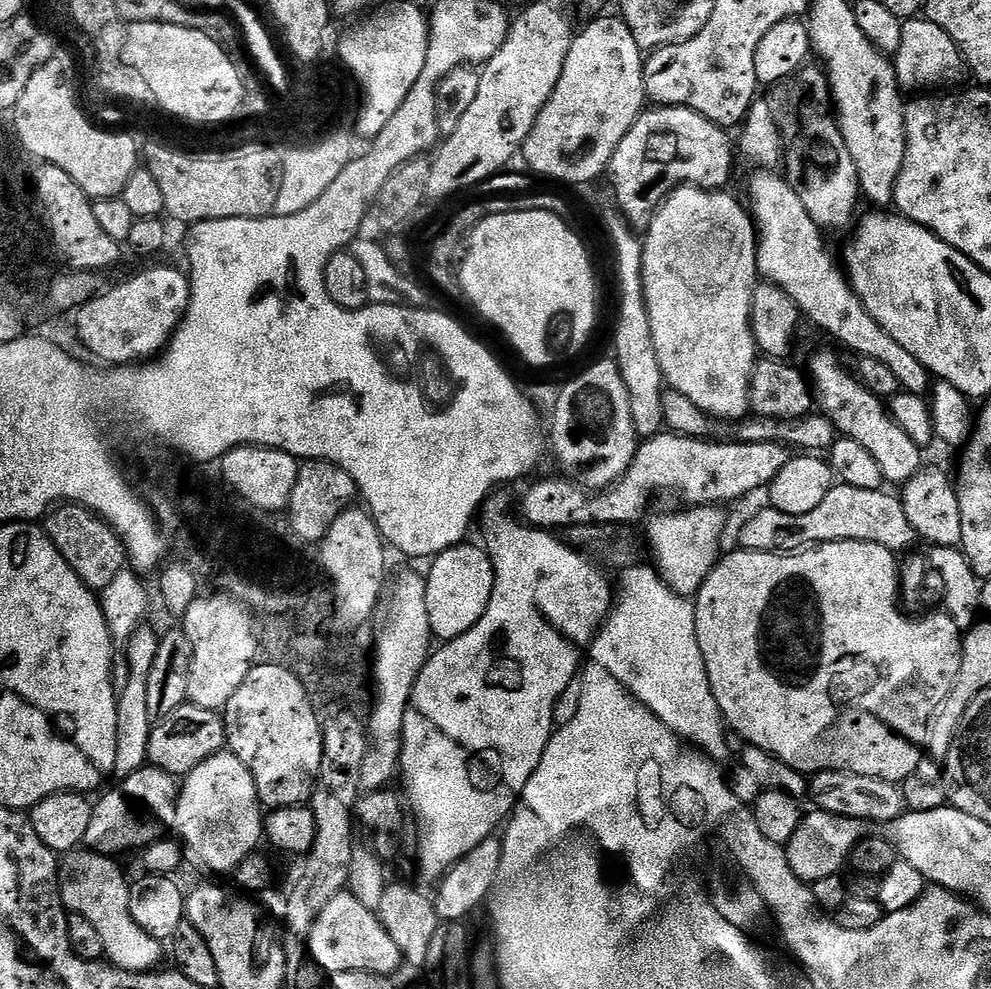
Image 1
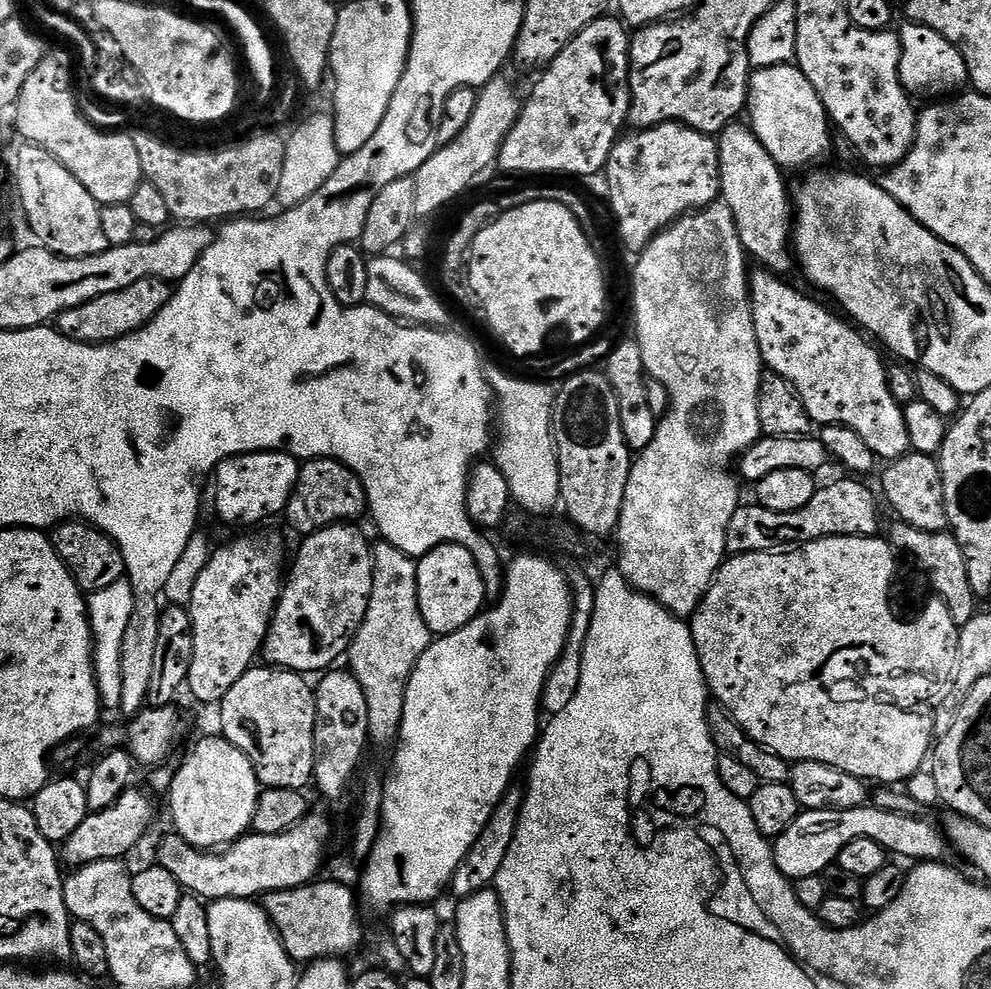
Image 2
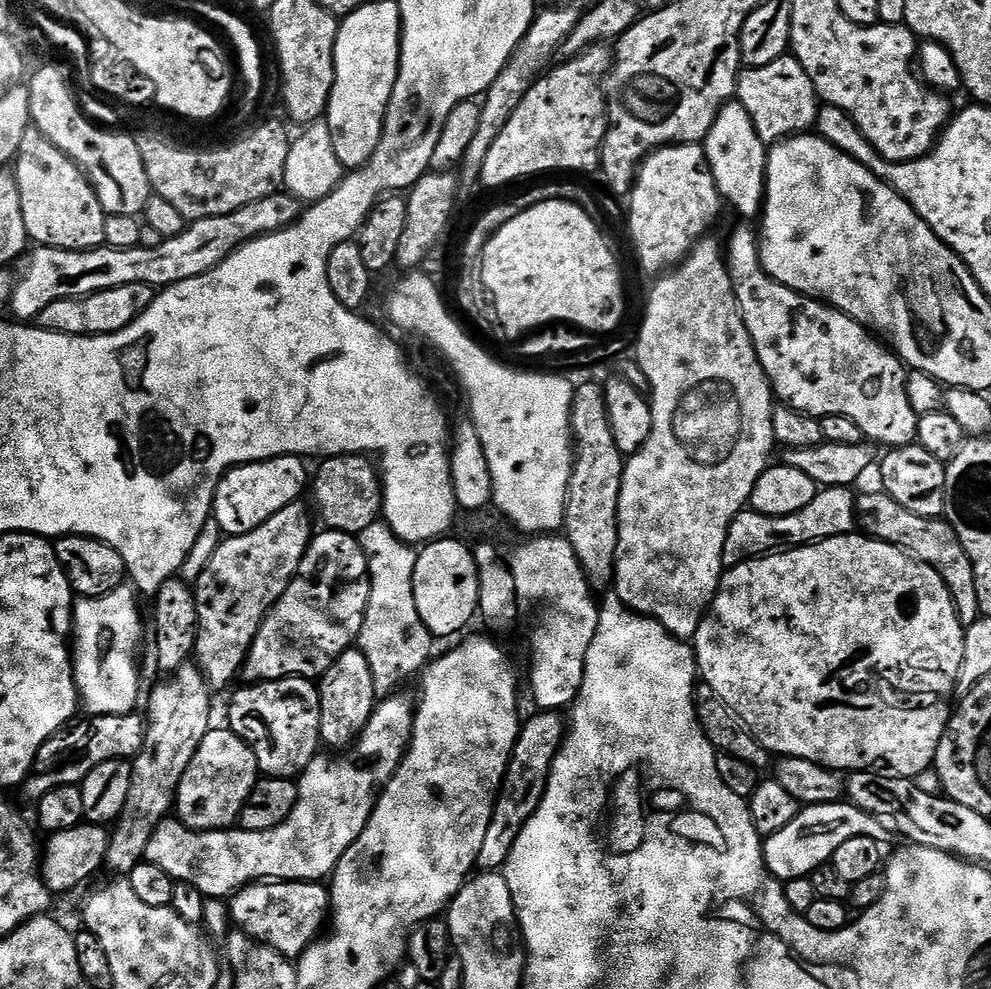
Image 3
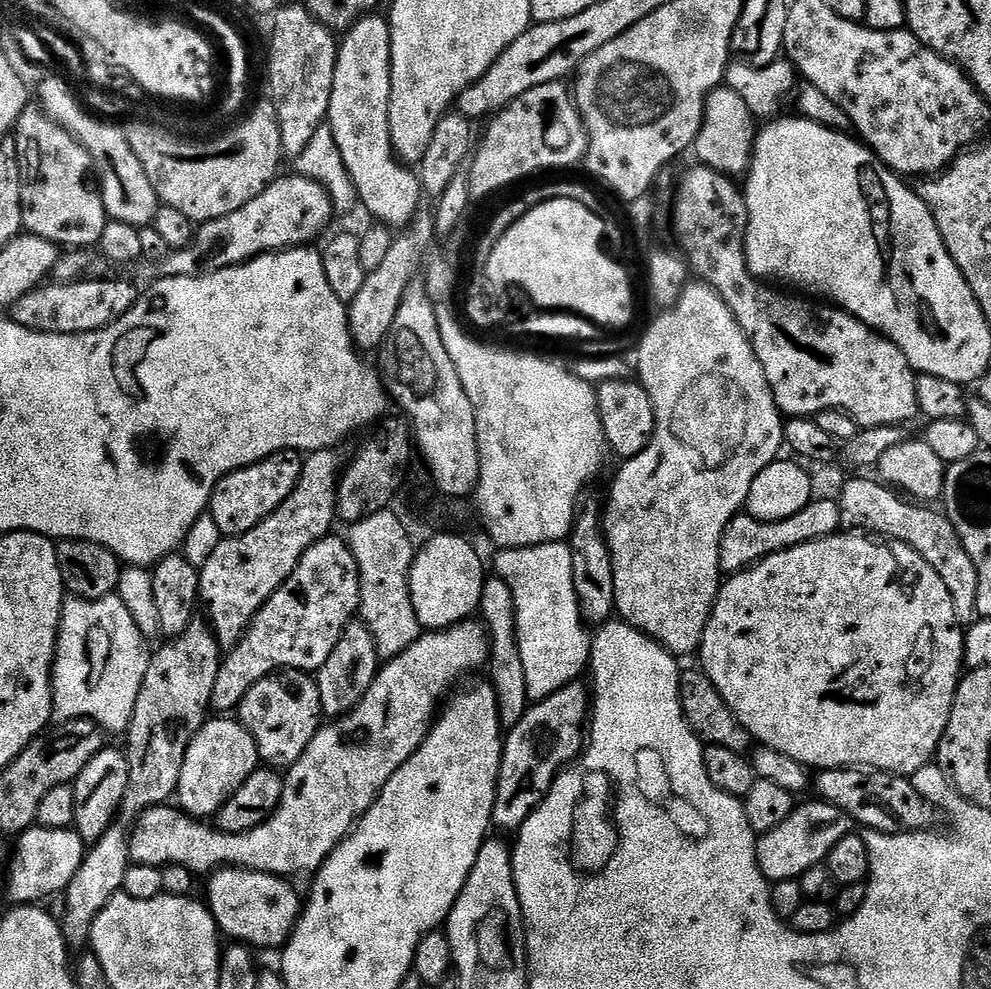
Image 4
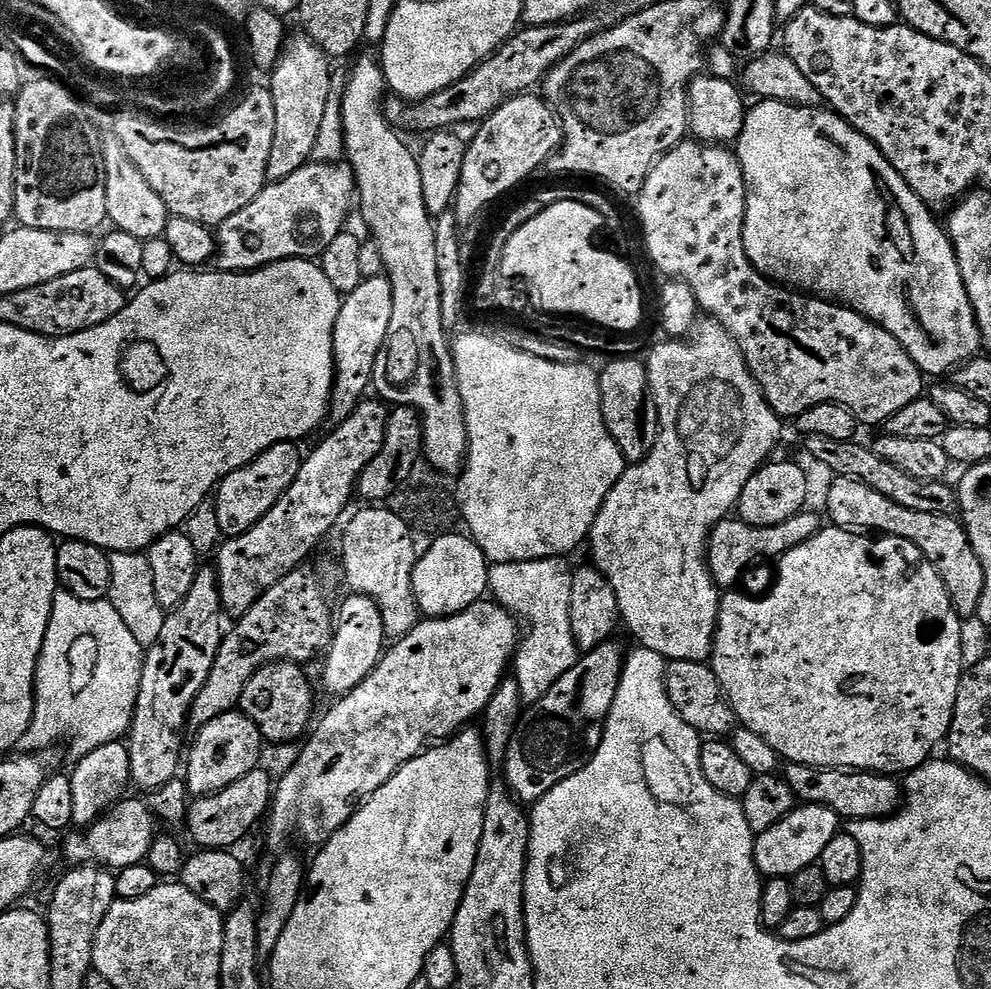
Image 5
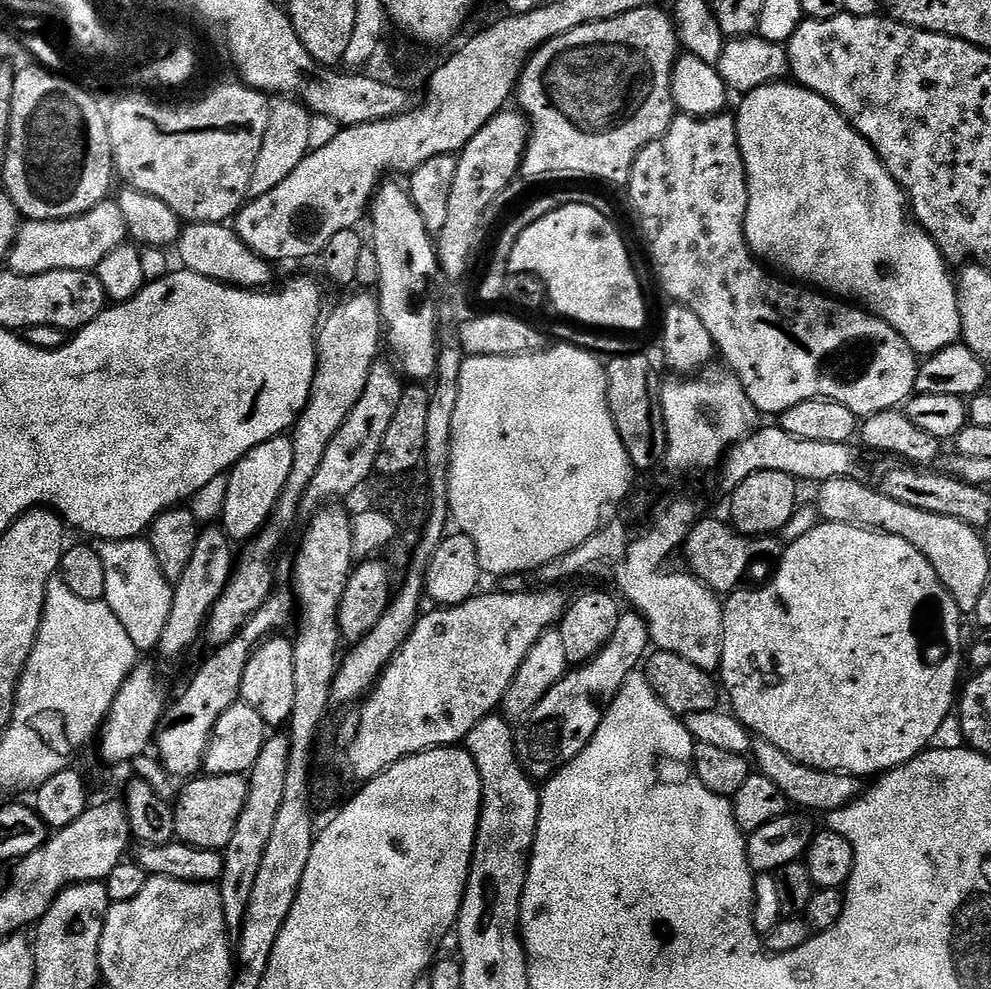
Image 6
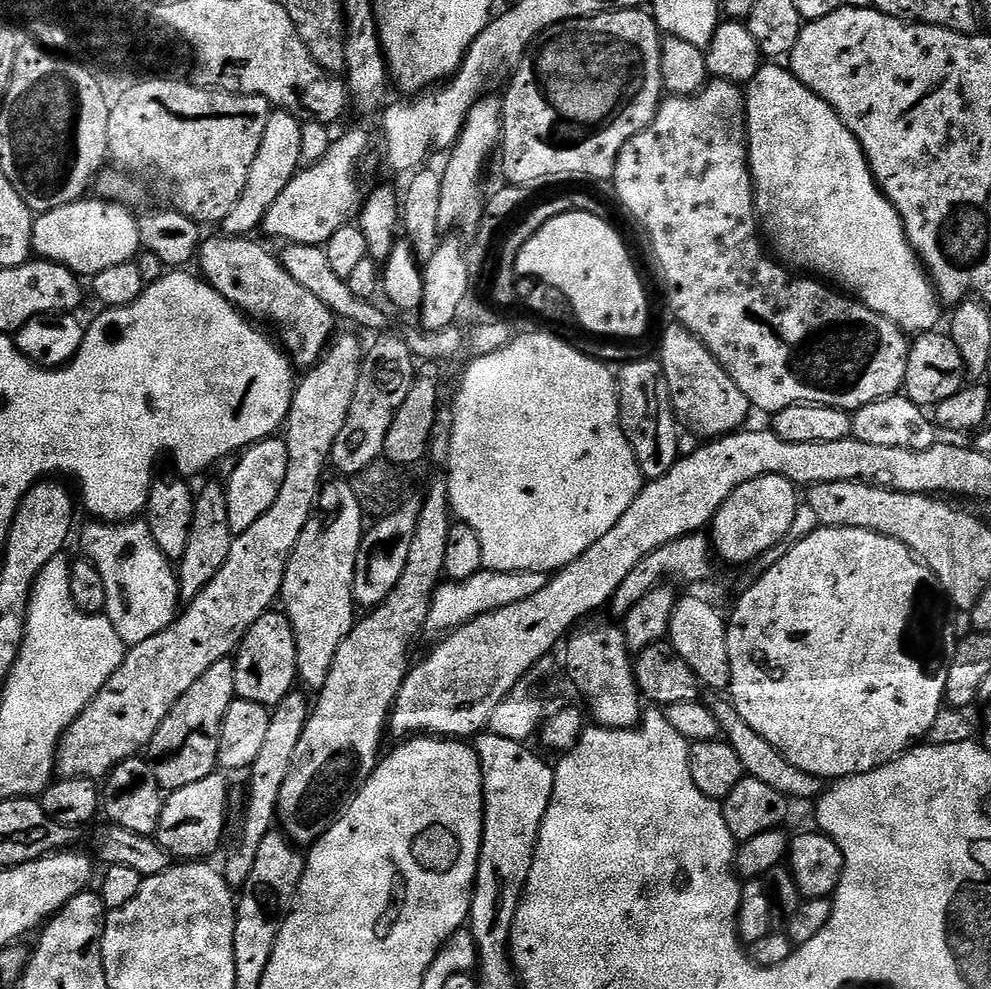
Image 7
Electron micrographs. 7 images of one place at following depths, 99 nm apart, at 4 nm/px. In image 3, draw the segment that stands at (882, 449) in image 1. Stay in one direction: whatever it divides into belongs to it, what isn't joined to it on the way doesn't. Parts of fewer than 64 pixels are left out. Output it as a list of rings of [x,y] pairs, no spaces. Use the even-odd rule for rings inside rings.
[[[740,228],[726,244],[726,263],[732,292],[740,307],[746,330],[752,339],[758,362],[768,376],[775,399],[781,405],[804,412],[813,418],[845,416],[862,430],[873,445],[888,444],[889,449],[901,448],[916,438],[917,415],[910,398],[906,398],[906,365],[887,343],[881,342],[857,320],[839,312],[823,300],[811,300],[801,292],[782,286],[760,267],[760,249],[755,235]]]

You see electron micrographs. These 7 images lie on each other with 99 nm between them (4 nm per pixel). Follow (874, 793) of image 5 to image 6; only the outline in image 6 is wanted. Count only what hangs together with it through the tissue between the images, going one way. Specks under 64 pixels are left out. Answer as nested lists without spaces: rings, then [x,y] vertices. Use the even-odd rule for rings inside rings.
[[[759,738],[753,739],[750,756],[754,761],[755,771],[759,775],[770,778],[770,782],[774,782],[774,786],[778,786],[782,794],[786,794],[789,805],[796,807],[797,804],[800,807],[797,809],[807,810],[809,813],[837,812],[839,808],[856,799],[862,791],[861,781],[857,777],[850,776],[846,772],[827,772],[821,768],[811,768],[794,762],[786,754],[782,754],[782,750],[774,746],[774,742],[766,742]],[[804,808],[809,808],[809,810]]]

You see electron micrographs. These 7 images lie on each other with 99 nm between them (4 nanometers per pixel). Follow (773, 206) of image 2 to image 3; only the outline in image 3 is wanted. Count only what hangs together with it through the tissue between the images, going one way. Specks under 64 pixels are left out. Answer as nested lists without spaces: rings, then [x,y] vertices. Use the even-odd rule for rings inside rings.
[[[738,102],[723,104],[718,118],[714,118],[714,126],[710,126],[702,143],[710,174],[720,191],[721,201],[727,207],[729,204],[738,215],[755,221],[764,207],[768,148],[764,140],[758,138],[758,130],[754,130],[754,121],[750,114],[746,114],[746,106]]]

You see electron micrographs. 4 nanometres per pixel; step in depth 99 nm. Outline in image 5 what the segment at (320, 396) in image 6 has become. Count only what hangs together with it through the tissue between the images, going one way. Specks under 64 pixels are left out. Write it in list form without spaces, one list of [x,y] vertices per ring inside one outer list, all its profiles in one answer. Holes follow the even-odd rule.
[[[387,275],[364,280],[349,296],[343,297],[338,310],[338,318],[334,322],[334,362],[336,373],[332,379],[332,401],[328,403],[328,420],[338,425],[350,414],[354,414],[357,404],[369,395],[372,388],[372,371],[374,362],[378,362],[378,354],[386,342],[386,334],[390,334],[390,318],[394,314],[394,290],[390,286]]]

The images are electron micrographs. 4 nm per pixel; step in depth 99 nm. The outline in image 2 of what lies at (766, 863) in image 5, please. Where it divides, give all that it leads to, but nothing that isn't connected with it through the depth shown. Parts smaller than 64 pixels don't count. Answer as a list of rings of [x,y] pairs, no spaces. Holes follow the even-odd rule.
[[[865,806],[846,810],[845,812],[835,812],[829,808],[823,808],[817,812],[801,811],[800,816],[792,825],[790,830],[786,830],[782,835],[775,837],[772,856],[776,860],[778,870],[793,882],[802,878],[819,876],[828,868],[833,867],[839,861],[840,852],[850,842],[858,838],[870,838],[870,842],[878,842],[893,857],[905,856],[911,862],[940,862],[945,859],[944,848],[946,852],[946,841],[943,831],[939,827],[934,828],[924,820],[919,820],[919,815],[905,814],[903,812],[887,812],[875,806]]]

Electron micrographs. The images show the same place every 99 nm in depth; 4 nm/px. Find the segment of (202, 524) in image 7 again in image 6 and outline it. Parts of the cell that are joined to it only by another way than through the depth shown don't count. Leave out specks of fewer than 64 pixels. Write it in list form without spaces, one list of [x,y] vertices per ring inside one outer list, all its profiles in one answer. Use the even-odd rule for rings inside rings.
[[[208,526],[201,531],[198,543],[194,546],[194,554],[186,566],[182,578],[175,581],[173,605],[170,606],[170,616],[162,632],[159,654],[168,660],[176,660],[184,656],[195,646],[206,632],[206,625],[212,608],[222,598],[226,586],[232,581],[234,571],[234,556],[232,560],[233,541],[224,533],[223,527]]]

